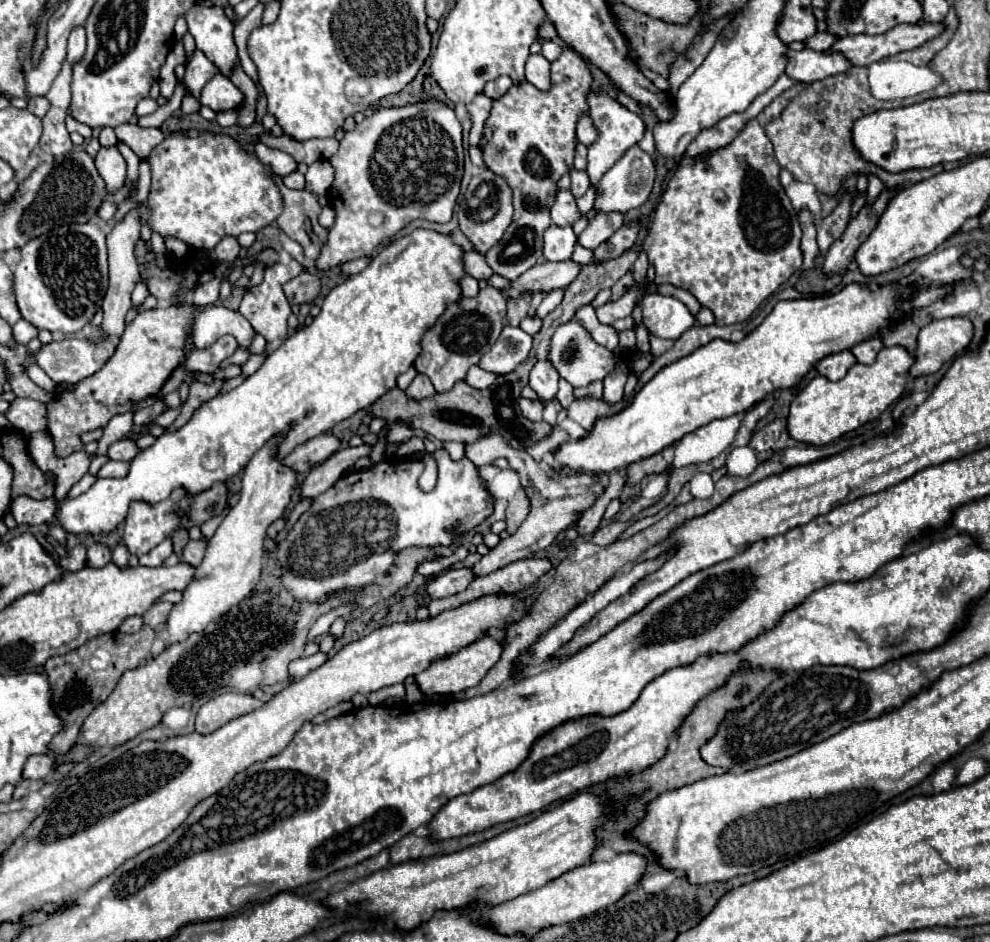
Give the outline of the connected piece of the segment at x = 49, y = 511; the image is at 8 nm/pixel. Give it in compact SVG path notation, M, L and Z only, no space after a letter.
M17 497L11 503L11 515L19 525L39 525L47 523L55 515L55 501L53 499L41 499L35 501L31 497Z

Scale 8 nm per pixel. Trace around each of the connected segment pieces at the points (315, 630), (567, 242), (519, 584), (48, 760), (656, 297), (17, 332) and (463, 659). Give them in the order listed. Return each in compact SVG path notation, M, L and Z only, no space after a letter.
M329 611L329 613L327 613L327 615L323 615L323 617L319 617L319 619L317 619L317 623L311 627L311 631L309 631L309 635L307 635L307 641L313 641L315 637L319 637L319 635L327 633L333 621L335 621L335 619L333 619L333 611Z
M551 225L545 231L545 245L543 245L543 255L549 261L565 261L571 259L571 253L575 249L575 233L573 233L573 225L565 225L565 227L557 227Z
M545 557L543 559L523 559L523 561L509 563L507 567L499 569L497 573L473 579L471 585L457 595L451 595L447 599L429 601L427 603L429 615L435 617L435 615L439 615L447 609L461 607L461 605L465 605L469 601L475 601L475 599L481 599L485 595L495 595L495 593L515 595L515 593L521 593L527 587L535 585L539 581L539 577L545 575L549 569L551 569L551 561L545 559Z
M33 755L25 761L23 777L25 779L45 779L53 769L53 757L51 755Z
M645 293L639 305L643 311L643 325L655 337L675 341L695 325L695 317L675 297L665 297L661 293Z
M19 319L19 321L13 325L13 339L15 339L15 341L29 343L33 337L37 337L37 329L35 329L29 321Z
M481 637L481 639L473 641L469 647L461 649L449 657L441 657L441 659L431 661L429 669L415 675L415 681L421 689L421 693L427 697L459 693L469 687L475 687L485 677L485 673L499 661L499 657L501 657L501 641L495 637Z

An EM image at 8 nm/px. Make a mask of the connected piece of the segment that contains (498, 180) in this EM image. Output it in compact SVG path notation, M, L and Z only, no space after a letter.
M483 171L479 175L483 181L493 183L499 189L499 211L489 221L475 221L467 215L465 207L459 207L459 225L461 231L467 235L467 239L473 243L473 247L479 253L487 253L505 233L513 219L513 191L509 185L505 185L505 179L501 175L495 175L493 171Z

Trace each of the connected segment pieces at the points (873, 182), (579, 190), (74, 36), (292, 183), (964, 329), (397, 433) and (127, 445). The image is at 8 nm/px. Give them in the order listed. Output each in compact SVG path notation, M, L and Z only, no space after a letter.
M869 177L869 187L867 187L867 205L871 205L873 201L877 201L877 197L881 195L881 191L883 191L885 187L883 187L883 183L877 179L877 177Z
M571 165L569 167L569 175L571 175L571 193L573 193L573 197L581 197L587 191L587 187L589 187L587 173L585 171L579 171L579 169L575 169Z
M77 27L71 31L69 35L69 43L67 43L67 61L73 65L77 61L81 61L85 53L85 29Z
M293 171L293 173L289 173L289 175L283 177L283 183L289 189L305 189L305 175L301 175L299 171Z
M949 317L931 321L917 335L915 363L909 367L911 377L937 373L943 363L961 353L973 337L973 323L967 317Z
M391 423L387 441L395 441L395 443L405 443L409 441L413 435L413 429L409 425L401 425L401 423Z
M123 437L109 445L107 457L113 461L133 461L133 457L139 453L139 447L131 437Z

